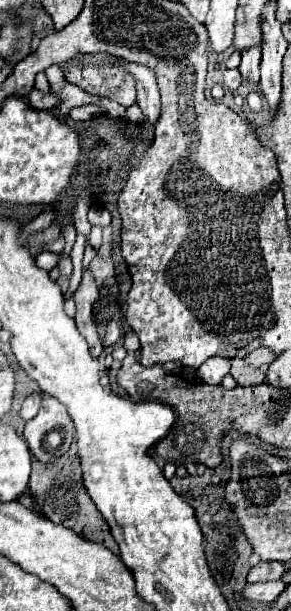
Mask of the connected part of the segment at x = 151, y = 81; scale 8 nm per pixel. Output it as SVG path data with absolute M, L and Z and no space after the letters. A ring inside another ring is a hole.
M123 59L121 63L125 63L125 67L131 71L131 75L137 81L137 105L145 115L145 123L155 127L157 121L161 119L161 101L159 101L159 91L153 71L149 71L149 67L127 63Z

